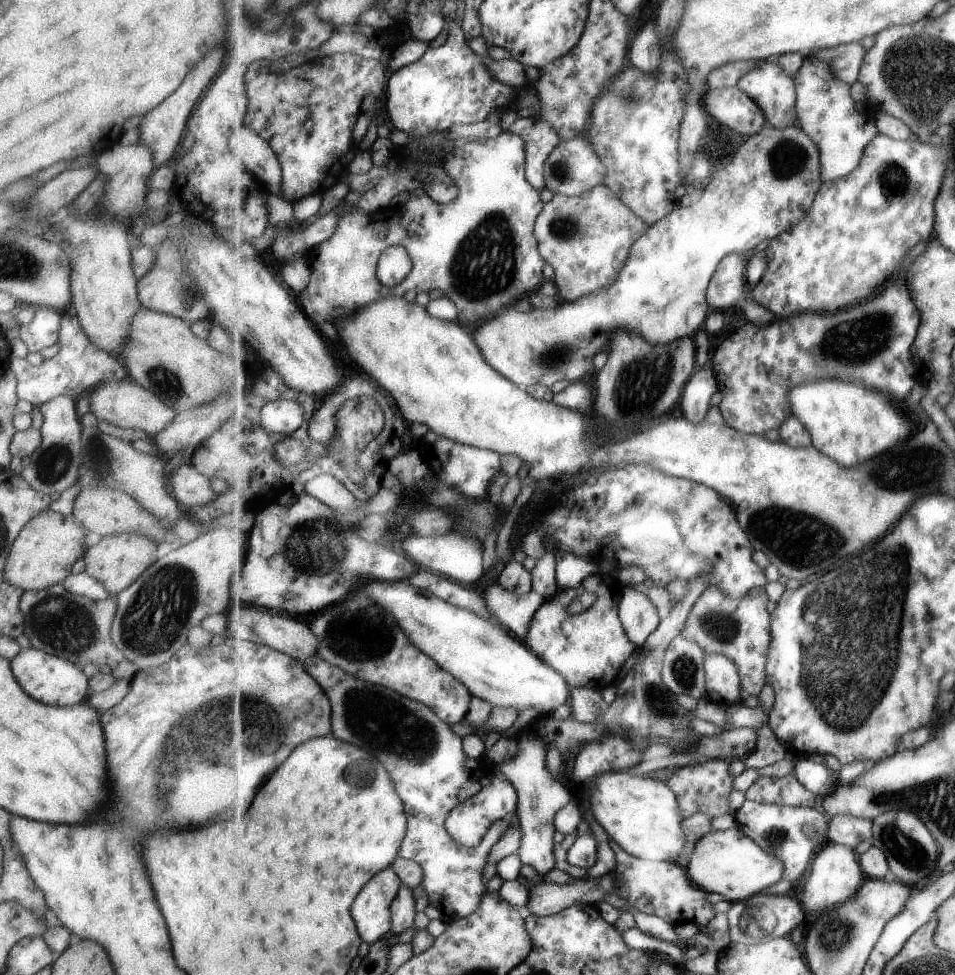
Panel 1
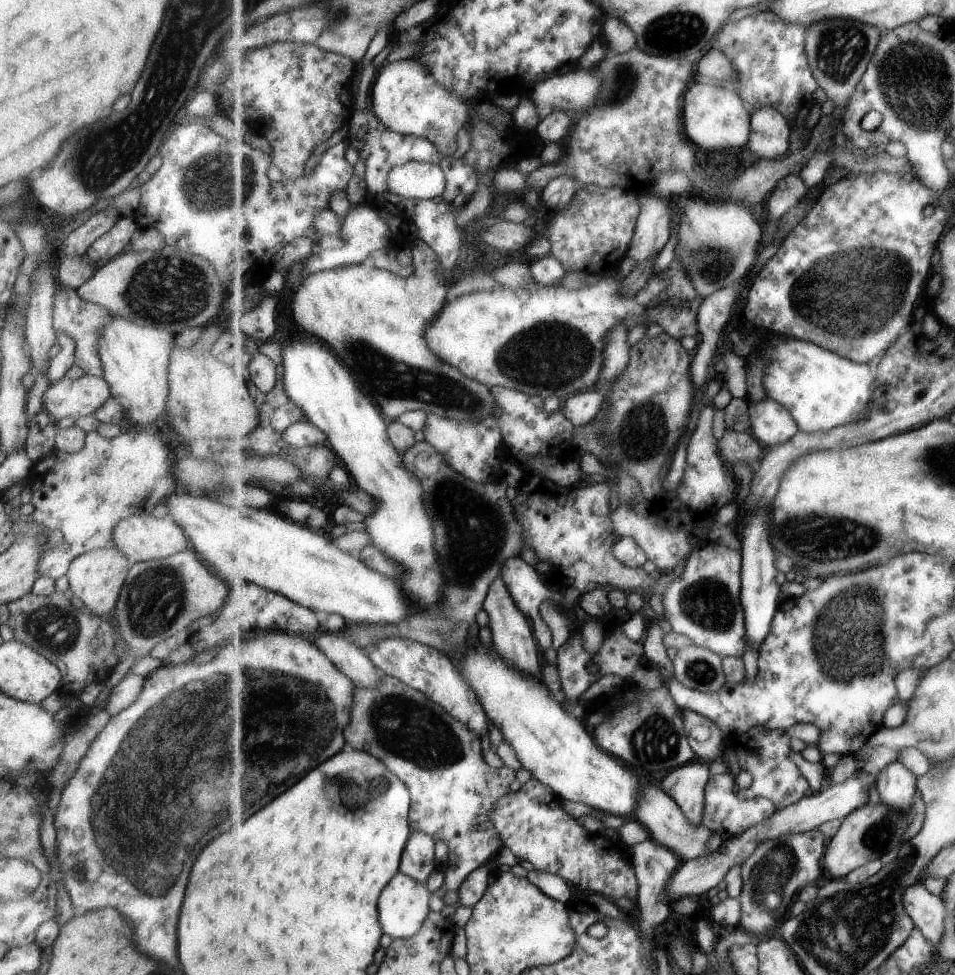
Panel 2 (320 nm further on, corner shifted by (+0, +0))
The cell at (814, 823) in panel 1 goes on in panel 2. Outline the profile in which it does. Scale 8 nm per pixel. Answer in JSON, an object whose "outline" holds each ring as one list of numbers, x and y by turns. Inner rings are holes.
{"outline":[[819,828,761,842,759,848,741,865,744,886,743,893,738,898,741,902,741,921,738,926,754,934,763,934,764,938,771,934,777,934,777,926,787,919,790,907,799,897,799,892,815,883,824,871,822,862,824,861,825,852,828,850,828,844,829,840]]}

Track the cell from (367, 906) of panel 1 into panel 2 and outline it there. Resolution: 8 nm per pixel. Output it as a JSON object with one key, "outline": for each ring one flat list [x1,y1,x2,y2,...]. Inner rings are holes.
{"outline":[[397,872,388,886,385,886,381,892,381,902,379,902,379,910,381,910,381,926,384,933,392,939,410,938,421,931,421,926,425,918,428,918,429,912,432,910,431,900,432,894,427,890,425,883,417,882,415,878]]}

